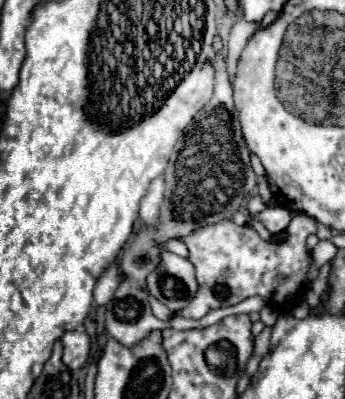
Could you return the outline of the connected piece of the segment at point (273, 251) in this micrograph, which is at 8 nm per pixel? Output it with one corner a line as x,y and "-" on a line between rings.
305,214
293,216
289,224
289,238
285,240
261,240
251,226
237,226
231,220
199,226
189,236
183,236
189,250
189,260
195,266
199,290
189,306
183,310
185,318
203,318
213,308
233,306
249,296
261,296
271,306
283,306
293,302
299,288
303,288
311,254
307,250
307,237
317,232
313,218

